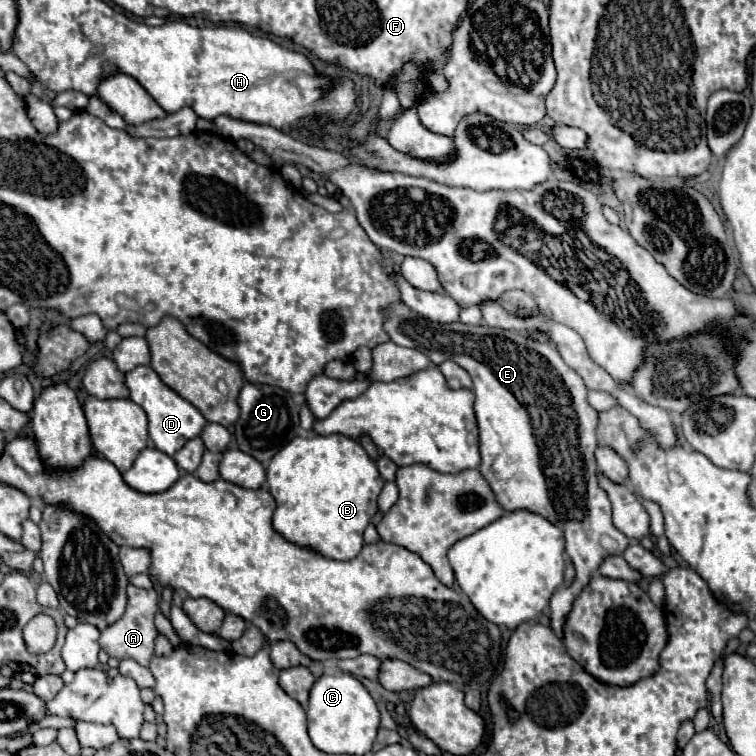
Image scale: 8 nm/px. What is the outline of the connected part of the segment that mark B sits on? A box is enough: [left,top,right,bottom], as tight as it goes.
[268,435,384,559]

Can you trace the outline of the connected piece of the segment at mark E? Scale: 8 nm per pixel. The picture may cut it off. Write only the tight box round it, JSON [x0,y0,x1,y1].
[384,303,630,637]

